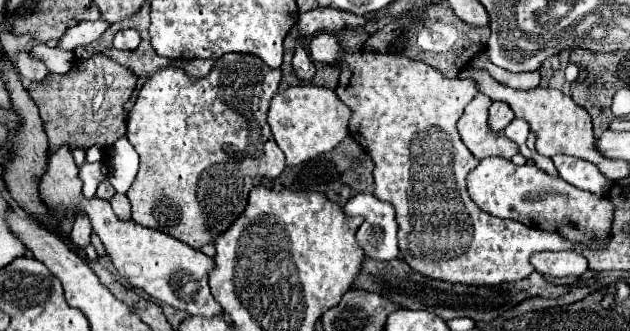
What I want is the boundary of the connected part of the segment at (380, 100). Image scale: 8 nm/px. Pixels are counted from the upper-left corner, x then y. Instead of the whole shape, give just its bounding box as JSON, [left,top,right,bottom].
[336,53,576,285]

